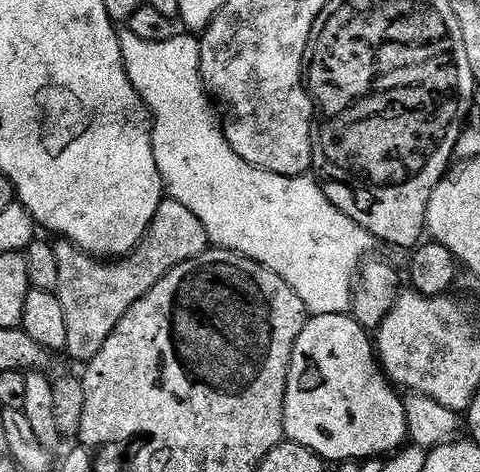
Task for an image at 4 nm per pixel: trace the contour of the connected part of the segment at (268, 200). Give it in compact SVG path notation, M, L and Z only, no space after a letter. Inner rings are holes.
M124 29L119 36L126 73L154 124L158 173L164 182L167 198L186 205L186 209L202 221L202 229L206 229L208 242L213 248L244 255L278 273L278 277L302 297L302 305L306 305L309 316L349 314L358 272L369 254L367 251L374 246L372 235L339 211L315 178L275 175L242 161L242 157L234 153L200 80L200 40L195 34L177 33L170 41L142 41L142 37L134 37L134 33Z

